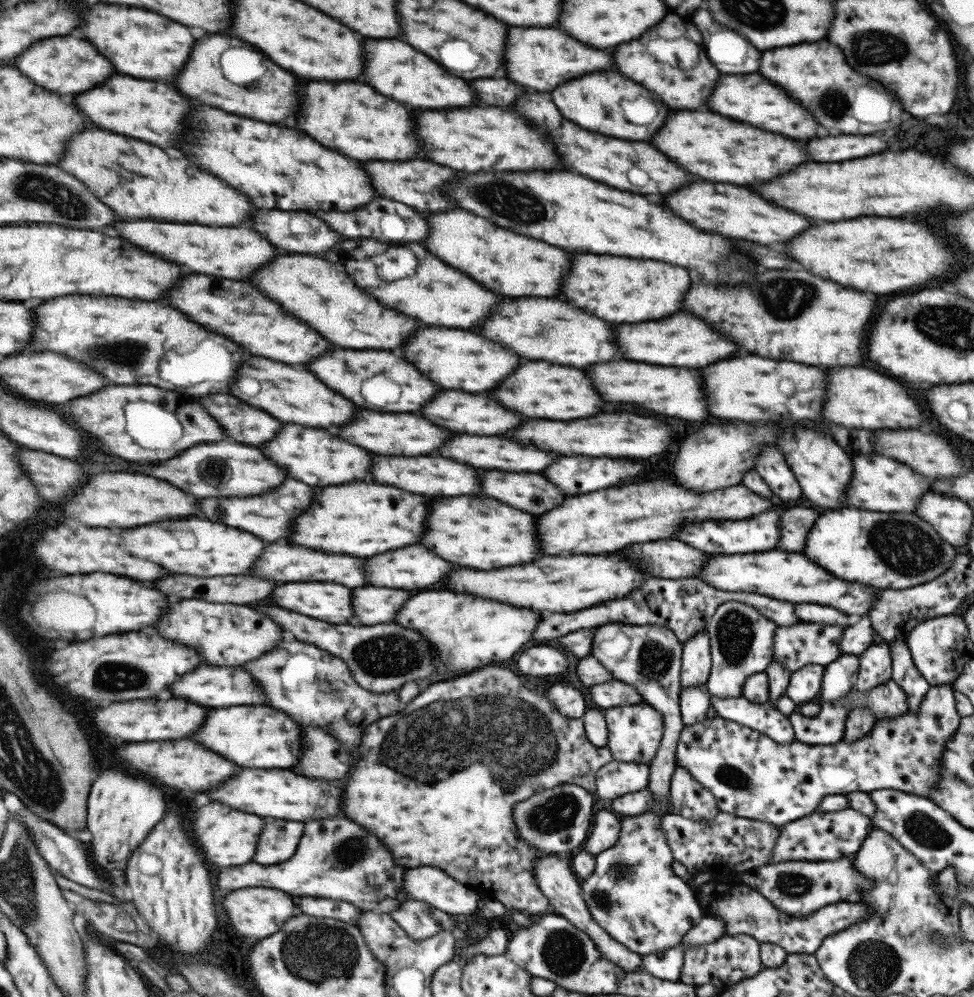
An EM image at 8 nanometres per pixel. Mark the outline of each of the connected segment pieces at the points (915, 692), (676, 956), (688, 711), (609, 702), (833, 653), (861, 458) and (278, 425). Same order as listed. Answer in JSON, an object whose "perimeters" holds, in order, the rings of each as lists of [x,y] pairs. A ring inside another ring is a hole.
{"perimeters":[[[[904,638],[891,641],[889,647],[892,666],[890,679],[897,686],[900,686],[902,692],[906,694],[907,711],[914,713],[918,709],[918,704],[924,697],[925,692],[927,692],[929,685],[916,669]]],[[[663,948],[653,954],[641,955],[643,971],[660,980],[679,981],[682,968],[682,948]]],[[[706,684],[680,689],[680,719],[685,727],[711,716],[710,694]]],[[[615,679],[590,686],[588,691],[589,700],[595,706],[600,706],[604,709],[643,701],[632,686]]],[[[803,622],[791,626],[777,626],[773,635],[773,659],[785,665],[790,674],[807,663],[824,667],[841,655],[838,640],[842,630],[840,626]]],[[[857,454],[851,456],[851,482],[845,492],[845,505],[855,509],[867,510],[873,513],[891,513],[891,512],[915,512],[915,506],[921,496],[931,488],[929,479],[921,478],[919,474],[911,472],[907,466],[877,456],[877,454]]],[[[227,391],[217,392],[212,395],[204,395],[198,398],[202,407],[223,424],[227,434],[233,434],[229,438],[233,441],[246,444],[263,444],[273,440],[279,430],[283,428],[283,422],[273,418],[271,414],[253,408],[239,398],[231,396]]]]}

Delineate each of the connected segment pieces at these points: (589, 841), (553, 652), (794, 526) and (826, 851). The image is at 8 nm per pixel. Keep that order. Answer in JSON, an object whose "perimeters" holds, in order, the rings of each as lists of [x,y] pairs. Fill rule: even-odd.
{"perimeters":[[[[611,810],[598,811],[592,817],[592,823],[581,850],[596,855],[609,848],[617,840],[619,825],[619,816],[614,812]]],[[[547,645],[533,646],[519,654],[515,666],[527,676],[551,676],[567,672],[568,657],[569,654],[561,654],[557,648],[549,648]]],[[[789,508],[783,510],[779,514],[779,550],[787,550],[787,552],[801,552],[803,544],[805,544],[805,534],[807,534],[807,526],[811,528],[813,520],[817,518],[815,510],[809,508]]],[[[852,808],[835,812],[813,811],[780,827],[772,855],[766,863],[781,861],[825,861],[851,857],[873,827],[871,820]]]]}

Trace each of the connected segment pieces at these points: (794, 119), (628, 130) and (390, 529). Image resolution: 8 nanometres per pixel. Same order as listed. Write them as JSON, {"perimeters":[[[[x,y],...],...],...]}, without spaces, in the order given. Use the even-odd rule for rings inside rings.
{"perimeters":[[[[753,72],[753,74],[725,74],[725,76],[719,76],[715,88],[707,98],[707,108],[711,112],[721,116],[727,114],[727,118],[743,120],[755,128],[777,132],[787,138],[811,138],[815,136],[815,132],[821,132],[817,130],[817,124],[813,122],[813,118],[805,110],[801,110],[797,102],[789,100],[783,94],[783,90],[779,90],[777,86],[771,86],[759,74]]],[[[605,70],[605,72],[591,72],[591,74],[585,74],[581,78],[559,84],[555,90],[551,90],[551,100],[563,118],[573,120],[573,124],[577,124],[585,130],[607,134],[613,138],[623,138],[623,140],[649,140],[649,136],[655,134],[655,130],[659,130],[659,126],[663,126],[663,114],[667,114],[667,110],[659,110],[659,114],[655,114],[655,122],[635,126],[635,124],[625,122],[621,108],[619,108],[619,102],[623,98],[647,96],[645,92],[647,90],[641,88],[639,84],[635,84],[627,78],[621,78],[613,70]]],[[[349,482],[343,486],[315,488],[315,500],[311,508],[295,520],[291,540],[297,546],[307,546],[323,552],[345,556],[373,556],[389,552],[401,546],[411,546],[423,532],[423,520],[427,516],[429,500],[403,490]]]]}

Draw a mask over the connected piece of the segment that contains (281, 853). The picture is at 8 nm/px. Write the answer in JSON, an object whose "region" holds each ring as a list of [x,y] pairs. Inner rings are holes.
{"region":[[[267,818],[267,824],[259,838],[255,862],[271,866],[288,861],[291,856],[295,856],[305,829],[305,822]]]}

